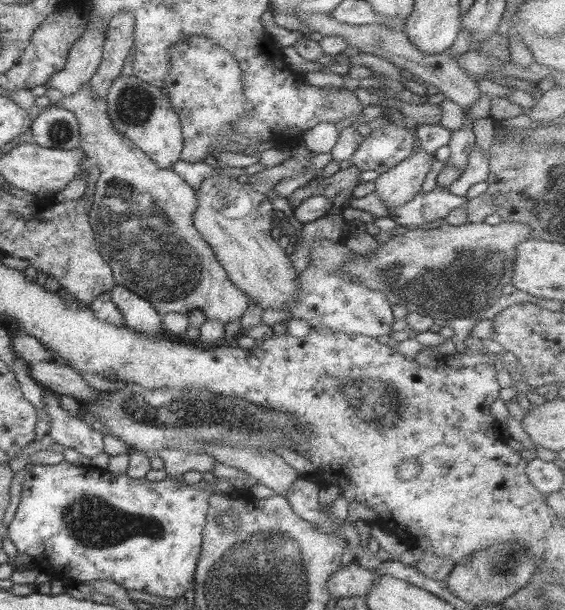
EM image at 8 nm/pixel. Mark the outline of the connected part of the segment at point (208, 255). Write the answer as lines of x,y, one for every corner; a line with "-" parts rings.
89,83
82,85
74,95
65,96
54,106
75,113
79,123
79,149
91,164
99,167
100,175
95,184
89,221
94,233
100,233
104,239
104,249
100,249
100,253
112,269
115,283
148,301
161,317
168,313
189,315
199,310
208,320
224,325
241,320
251,300
232,284
212,246
196,229
192,219
196,211
196,192
192,186
172,169
160,169
128,137
116,131
108,115
107,99
94,97

